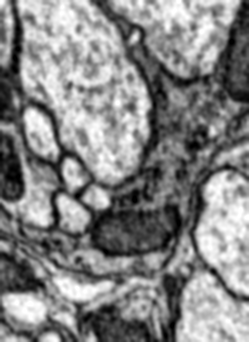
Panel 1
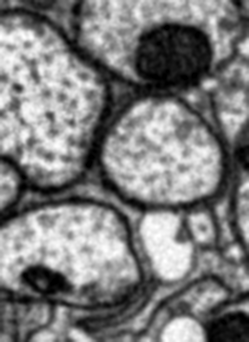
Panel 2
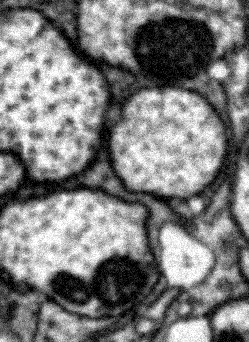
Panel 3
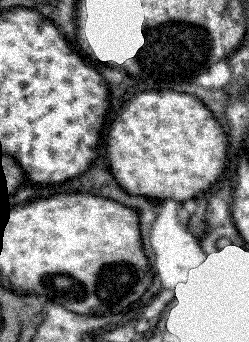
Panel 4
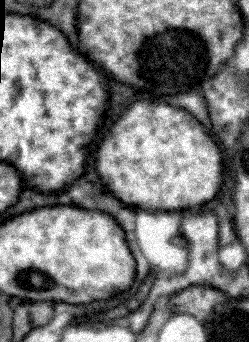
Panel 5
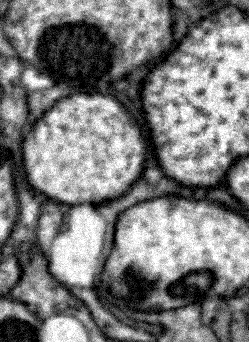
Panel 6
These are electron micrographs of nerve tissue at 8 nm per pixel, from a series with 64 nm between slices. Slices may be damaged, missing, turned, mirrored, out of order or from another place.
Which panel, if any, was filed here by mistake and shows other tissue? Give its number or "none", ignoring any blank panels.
1

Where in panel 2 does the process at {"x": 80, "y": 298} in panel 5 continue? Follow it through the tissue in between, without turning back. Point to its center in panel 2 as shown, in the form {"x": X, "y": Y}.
{"x": 79, "y": 253}

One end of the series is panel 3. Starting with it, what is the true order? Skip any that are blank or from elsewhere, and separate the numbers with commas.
3, 4, 6, 2, 5

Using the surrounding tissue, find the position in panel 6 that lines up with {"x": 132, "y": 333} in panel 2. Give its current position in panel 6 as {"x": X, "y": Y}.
{"x": 116, "y": 333}

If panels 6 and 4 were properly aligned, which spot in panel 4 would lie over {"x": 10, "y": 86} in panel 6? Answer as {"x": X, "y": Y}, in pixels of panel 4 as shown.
{"x": 238, "y": 86}

